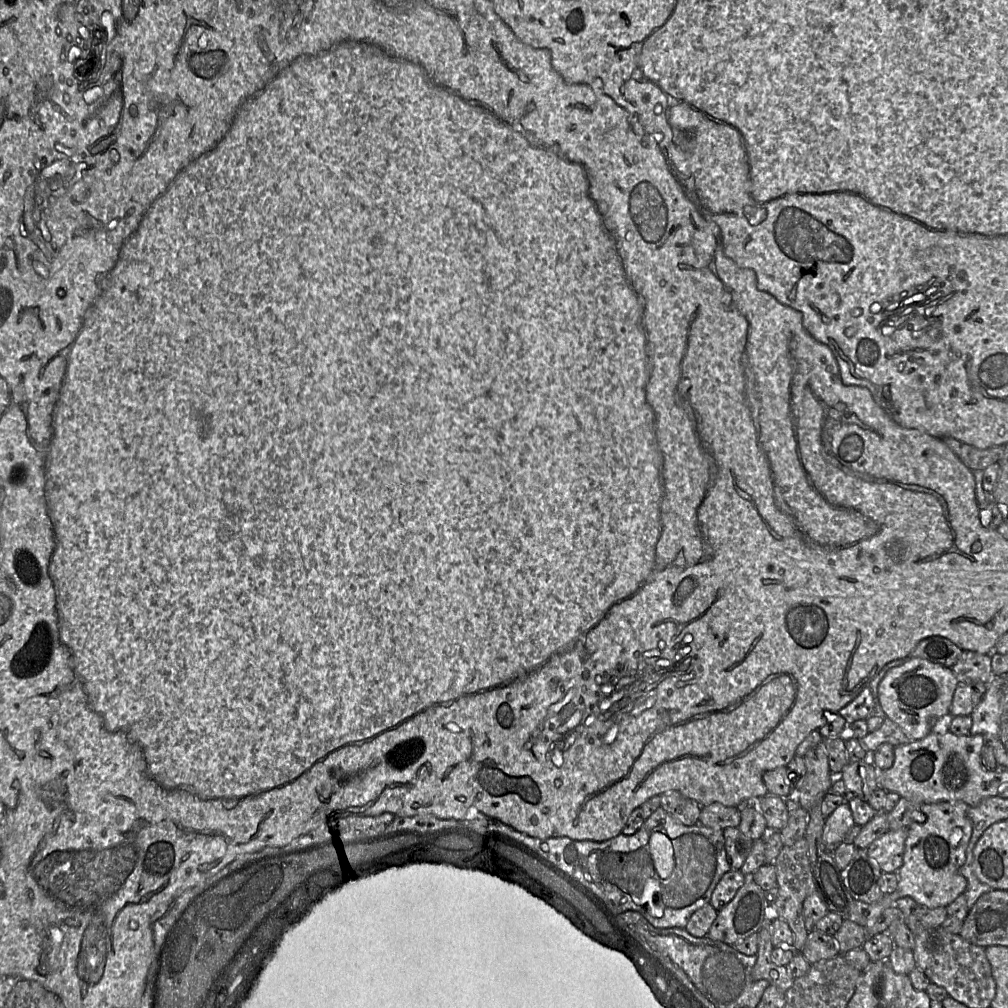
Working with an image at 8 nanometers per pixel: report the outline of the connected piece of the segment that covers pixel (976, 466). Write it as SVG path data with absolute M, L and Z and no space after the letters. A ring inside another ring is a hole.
M952 437L941 438L950 450L972 471L984 470L1003 456L1004 446L978 449Z

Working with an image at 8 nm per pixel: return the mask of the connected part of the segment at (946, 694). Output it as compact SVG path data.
M910 658L886 673L878 686L879 700L886 717L896 723L910 740L915 741L926 737L934 723L950 713L958 684L951 668L922 658Z

